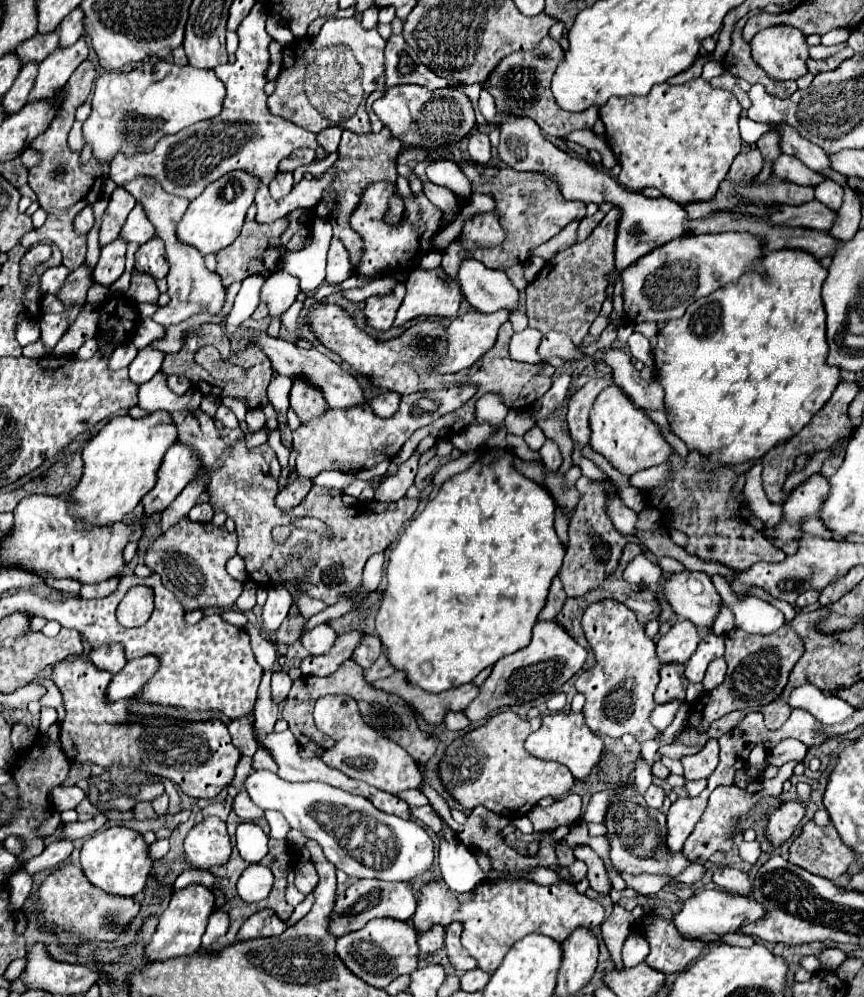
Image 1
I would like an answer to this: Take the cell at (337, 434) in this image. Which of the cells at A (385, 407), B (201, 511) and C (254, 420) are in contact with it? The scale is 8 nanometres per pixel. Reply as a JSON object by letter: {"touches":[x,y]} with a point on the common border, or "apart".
{"A":{"touches":[385,417]},"B":"apart","C":"apart"}

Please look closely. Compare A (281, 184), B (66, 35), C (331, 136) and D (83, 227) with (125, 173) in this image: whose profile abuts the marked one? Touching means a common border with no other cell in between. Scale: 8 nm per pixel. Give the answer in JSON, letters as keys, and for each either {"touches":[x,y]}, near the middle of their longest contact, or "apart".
{"A":{"touches":[273,178]},"B":"apart","C":{"touches":[321,144]},"D":"apart"}

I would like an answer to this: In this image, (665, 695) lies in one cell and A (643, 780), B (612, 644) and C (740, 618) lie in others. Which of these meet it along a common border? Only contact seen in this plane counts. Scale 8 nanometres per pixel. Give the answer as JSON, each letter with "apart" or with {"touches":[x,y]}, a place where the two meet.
{"A":"apart","B":{"touches":[657,685]},"C":"apart"}

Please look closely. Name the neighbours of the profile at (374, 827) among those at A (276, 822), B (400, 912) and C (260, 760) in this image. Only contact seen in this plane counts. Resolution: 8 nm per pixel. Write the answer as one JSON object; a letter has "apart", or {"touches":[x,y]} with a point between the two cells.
{"A":{"touches":[281,814]},"B":{"touches":[381,879]},"C":{"touches":[266,769]}}

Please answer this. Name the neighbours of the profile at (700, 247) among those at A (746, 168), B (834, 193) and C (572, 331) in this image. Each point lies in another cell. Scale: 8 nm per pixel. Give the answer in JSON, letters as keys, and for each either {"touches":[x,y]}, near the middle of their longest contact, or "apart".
{"A":"apart","B":"apart","C":{"touches":[608,275]}}

